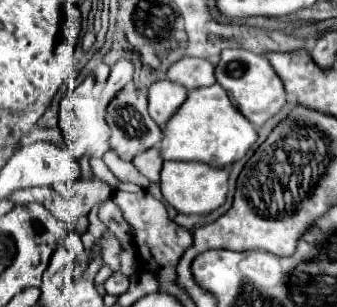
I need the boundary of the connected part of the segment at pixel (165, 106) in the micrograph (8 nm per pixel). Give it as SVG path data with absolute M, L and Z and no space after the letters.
M159 80L149 88L149 114L163 128L185 102L187 90L171 80Z

